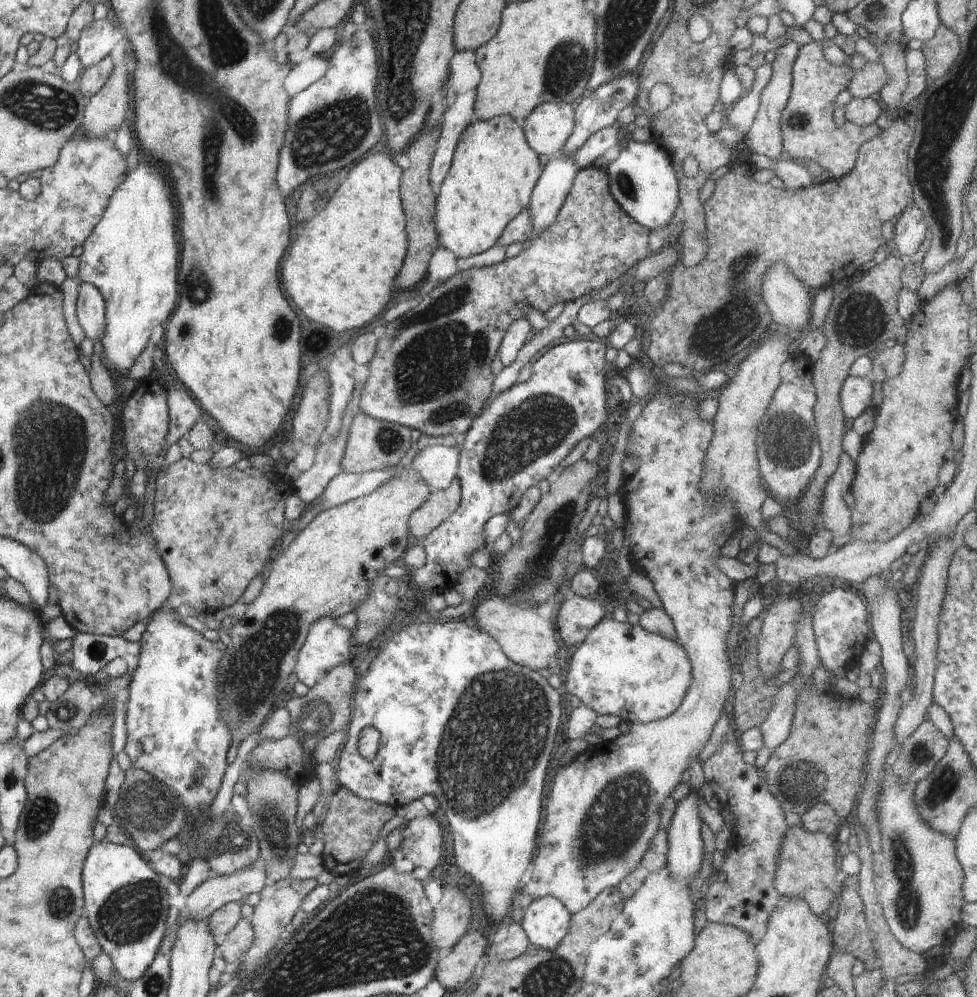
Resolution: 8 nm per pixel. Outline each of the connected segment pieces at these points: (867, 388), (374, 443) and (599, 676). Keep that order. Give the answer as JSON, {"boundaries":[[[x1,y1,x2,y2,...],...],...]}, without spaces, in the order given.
{"boundaries":[[[848,376,841,386,841,409,847,424,858,418,872,402,872,377]],[[362,411,352,420,350,433,345,444,341,462,342,472,367,473,381,471,388,467,396,467,410,445,410,428,404,425,392,424,365,415]],[[603,618,592,630,590,630,586,640,577,648,574,654,572,654,570,658,570,668,569,670,565,670,563,674,564,685,562,692,566,692,566,698,571,695,576,696,576,698,580,698,580,702,588,706,588,708,591,708,594,712,596,712,597,715,613,714,628,724,649,723,655,720,666,718,678,710,678,707,682,704,684,695,686,694,686,691,692,682,692,671,693,666,691,660,689,659,688,653,676,639,672,640,666,638,665,636,648,632,640,625,632,625,629,622,623,623,612,618]]]}

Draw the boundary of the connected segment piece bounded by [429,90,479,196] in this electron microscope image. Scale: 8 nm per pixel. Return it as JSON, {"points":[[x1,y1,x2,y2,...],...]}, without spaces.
{"points":[[475,90,460,93,452,102,449,102,442,116,441,133,429,170,429,181,436,196,450,170,460,135,469,124,479,119,474,110,475,94]]}

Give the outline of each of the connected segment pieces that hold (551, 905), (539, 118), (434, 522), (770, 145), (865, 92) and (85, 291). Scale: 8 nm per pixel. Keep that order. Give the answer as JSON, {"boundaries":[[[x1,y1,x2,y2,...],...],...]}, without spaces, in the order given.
{"boundaries":[[[553,896,533,900,524,909,522,928,532,945,555,949,568,934,571,912]],[[565,102,539,104,525,118,517,120,530,148,542,156,560,154,575,125,574,105]],[[458,477,445,489,432,490,420,508,411,512,408,519,409,529,414,541,428,536,436,527,452,516,460,506,461,486]],[[789,40,786,44,774,50,770,55,769,59,771,59,772,76,761,92,758,112,756,113,751,129,748,131,744,140,752,153,756,152,756,154,764,154,764,156,768,156,772,161,785,157,780,118,782,111,786,108,786,103,790,96,793,83,793,64,796,62,799,49,796,41]],[[868,61,863,68,856,69,847,86,854,99,872,96,887,83,885,68,878,62]],[[82,283,76,301,76,314,86,338,101,339,105,331,105,300,94,285]]]}

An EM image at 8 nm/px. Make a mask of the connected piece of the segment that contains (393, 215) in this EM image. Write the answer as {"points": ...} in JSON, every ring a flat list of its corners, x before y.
{"points":[[377,152,375,154,368,154,366,158,360,160,356,166,351,168,348,172,346,180,335,191,335,195,329,200,323,210,311,218,304,226,299,228,299,237,292,243,286,260,282,262,282,282,286,286,286,292,290,294,290,298,294,300,294,304,314,322,329,326,334,332,342,332,342,330,352,330,352,328,362,328,368,322,372,323,373,318,376,318,384,306,390,302,392,296,392,286,396,283,398,273,403,267,405,256,407,255,407,234,405,231,405,214,403,211,401,194,399,193,399,186,402,176,402,169,395,163,387,153]]}

